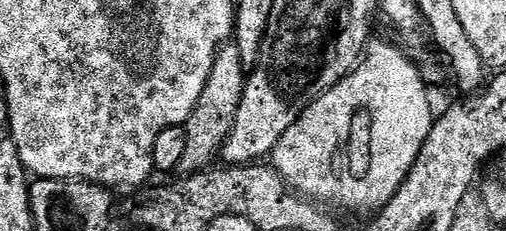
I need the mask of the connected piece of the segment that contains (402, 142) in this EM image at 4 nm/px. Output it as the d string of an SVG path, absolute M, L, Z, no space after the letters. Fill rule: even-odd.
M371 41L350 75L324 92L284 132L272 151L272 165L297 193L331 207L377 211L393 198L408 176L428 132L434 127L423 73L388 42Z

